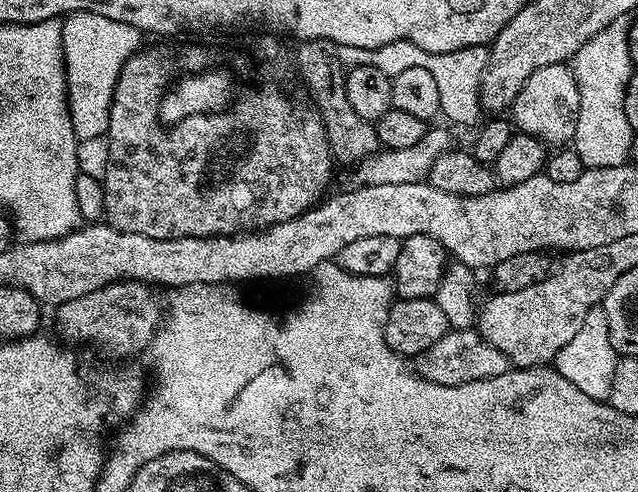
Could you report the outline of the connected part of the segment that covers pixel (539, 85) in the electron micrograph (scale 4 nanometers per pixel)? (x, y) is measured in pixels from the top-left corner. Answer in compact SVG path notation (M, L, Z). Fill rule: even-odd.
M566 63L540 67L540 71L532 71L532 75L528 75L524 87L520 87L516 95L512 124L517 132L532 135L547 147L566 147L573 142L579 111L580 91L573 68Z

